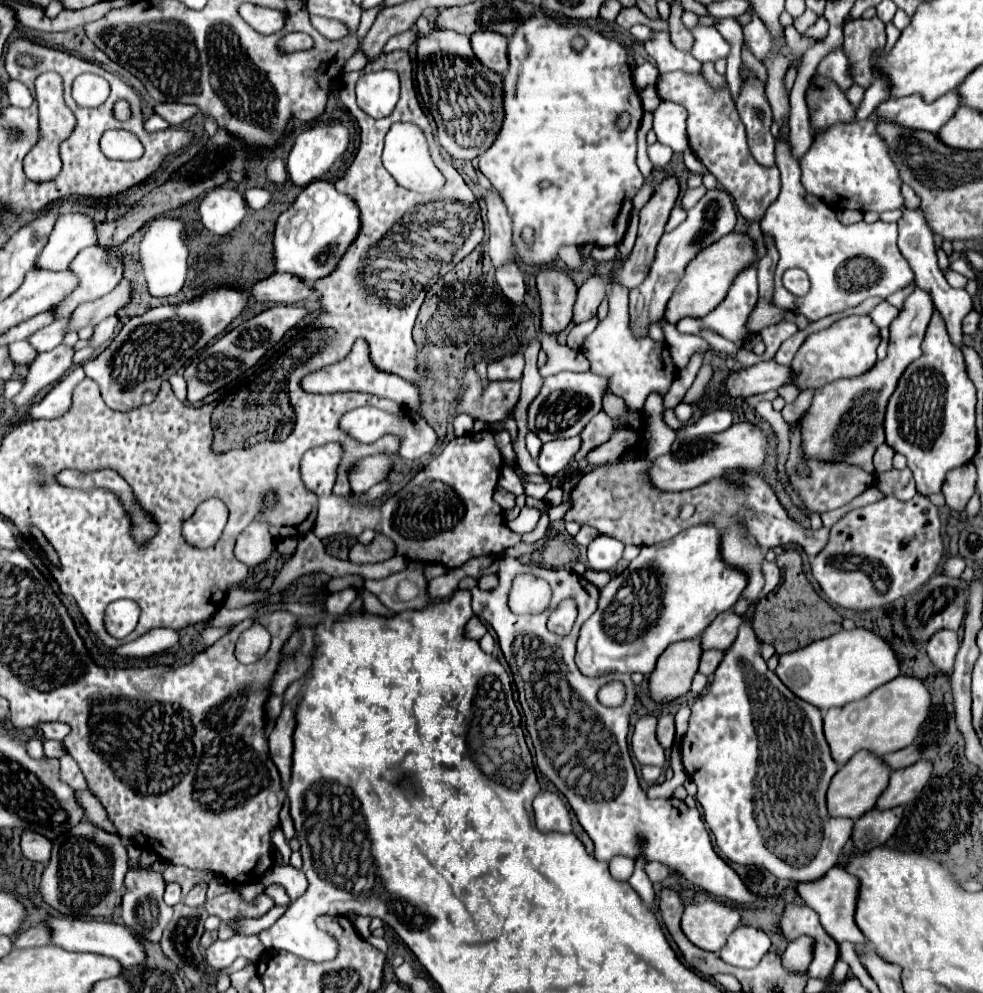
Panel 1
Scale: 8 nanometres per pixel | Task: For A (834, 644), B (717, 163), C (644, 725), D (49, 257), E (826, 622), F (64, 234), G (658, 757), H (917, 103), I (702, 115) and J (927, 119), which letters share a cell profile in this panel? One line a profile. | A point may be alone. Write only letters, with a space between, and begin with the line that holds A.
A
B I
C G
D F
E
H J

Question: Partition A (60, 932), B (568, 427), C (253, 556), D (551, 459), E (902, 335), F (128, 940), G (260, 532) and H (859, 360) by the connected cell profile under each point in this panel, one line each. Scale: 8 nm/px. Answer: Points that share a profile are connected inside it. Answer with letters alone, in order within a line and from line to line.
A F
B
C G
D
E
H

